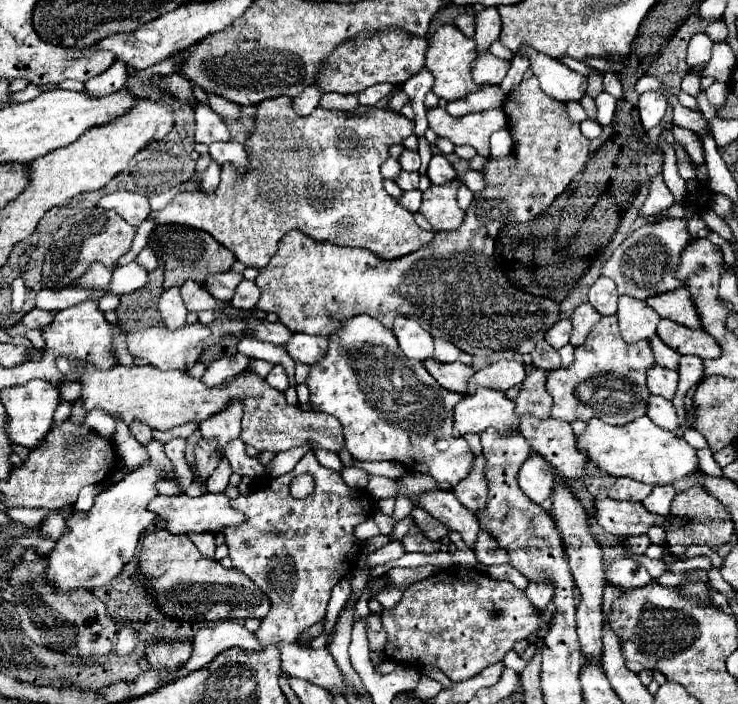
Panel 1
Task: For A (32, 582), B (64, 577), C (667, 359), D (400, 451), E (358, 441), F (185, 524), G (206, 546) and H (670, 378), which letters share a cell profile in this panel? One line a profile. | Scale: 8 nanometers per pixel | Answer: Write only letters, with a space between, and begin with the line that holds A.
A
B
C
D E
F
G
H

